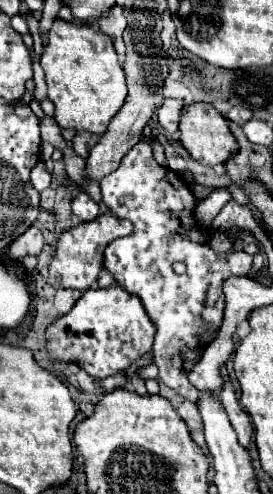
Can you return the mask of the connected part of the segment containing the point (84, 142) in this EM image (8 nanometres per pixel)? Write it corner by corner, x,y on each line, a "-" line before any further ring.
78,131
76,137
72,139
74,151
76,151
80,157
86,157
88,151
90,151
90,147
96,145
98,139
100,139
100,135
92,135
92,133
88,133
88,131

